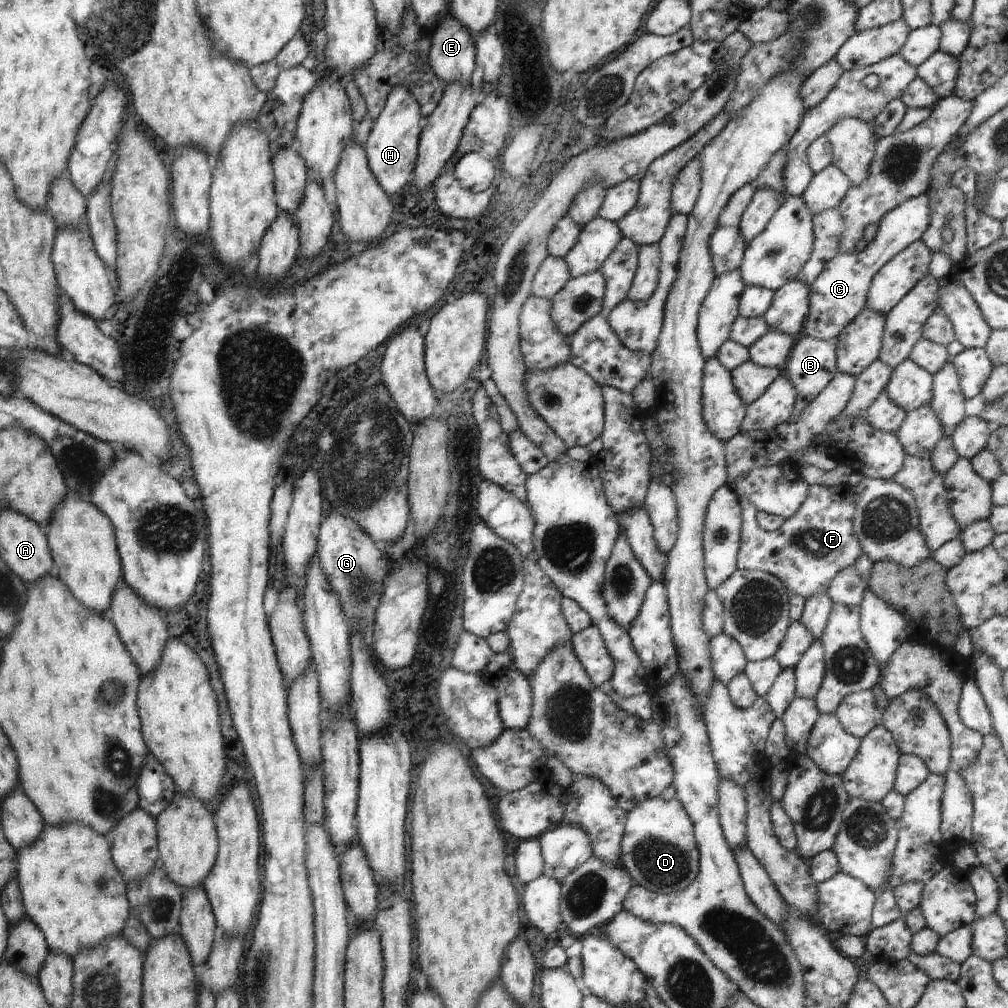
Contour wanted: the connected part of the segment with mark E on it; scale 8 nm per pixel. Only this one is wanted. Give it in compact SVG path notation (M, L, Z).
M452 14L442 18L433 30L429 63L432 70L434 70L434 74L436 74L436 78L442 80L444 85L454 84L458 80L460 80L460 84L470 84L471 82L474 64L476 64L475 39Z

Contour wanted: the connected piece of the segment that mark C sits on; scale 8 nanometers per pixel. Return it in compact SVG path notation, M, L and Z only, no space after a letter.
M928 191L906 200L881 219L877 236L862 252L837 254L824 266L822 273L809 286L809 312L803 323L807 336L824 341L837 338L858 316L867 304L868 290L880 268L911 243L920 240L927 230L931 220L930 202L931 196Z

